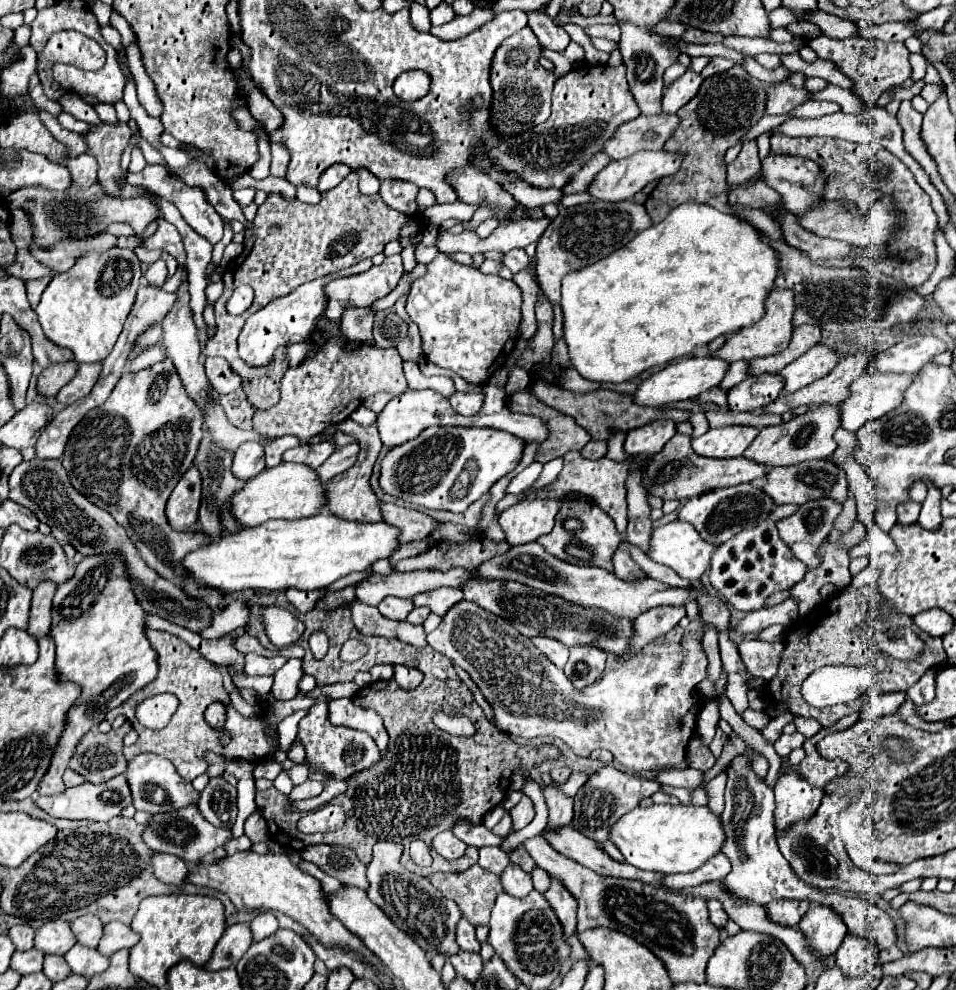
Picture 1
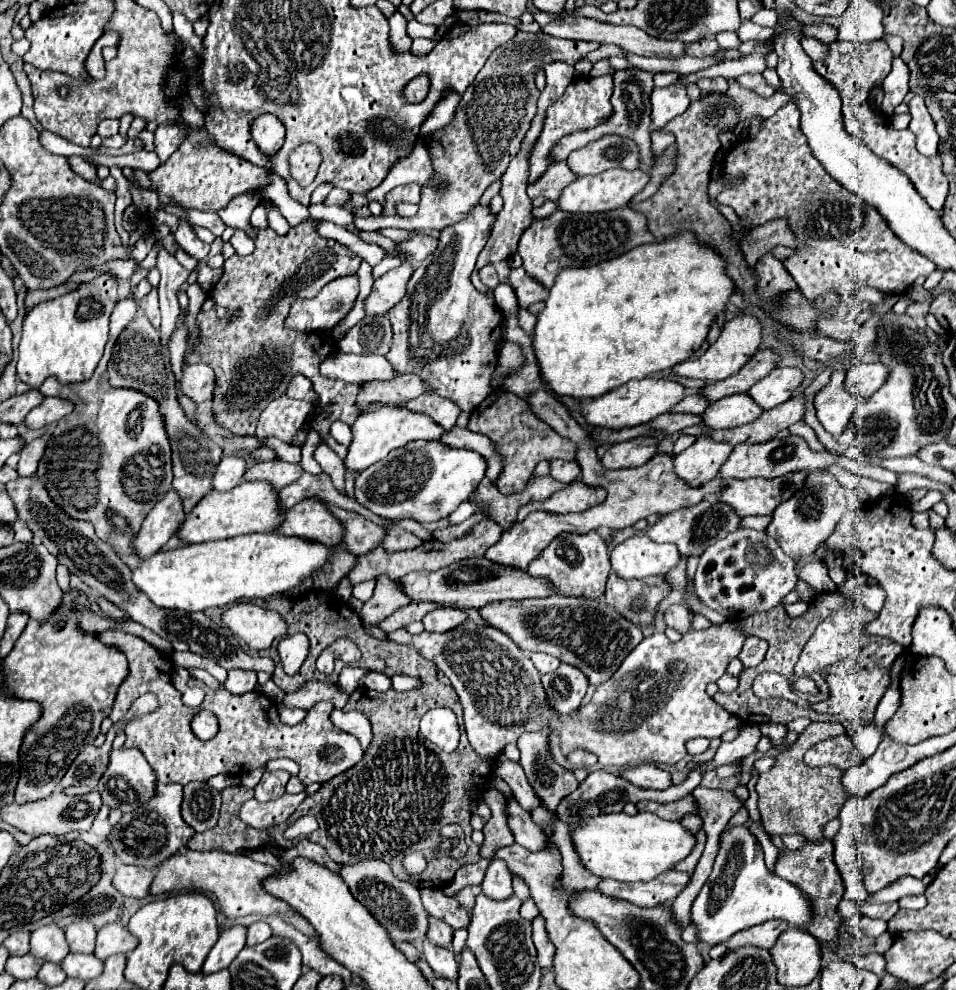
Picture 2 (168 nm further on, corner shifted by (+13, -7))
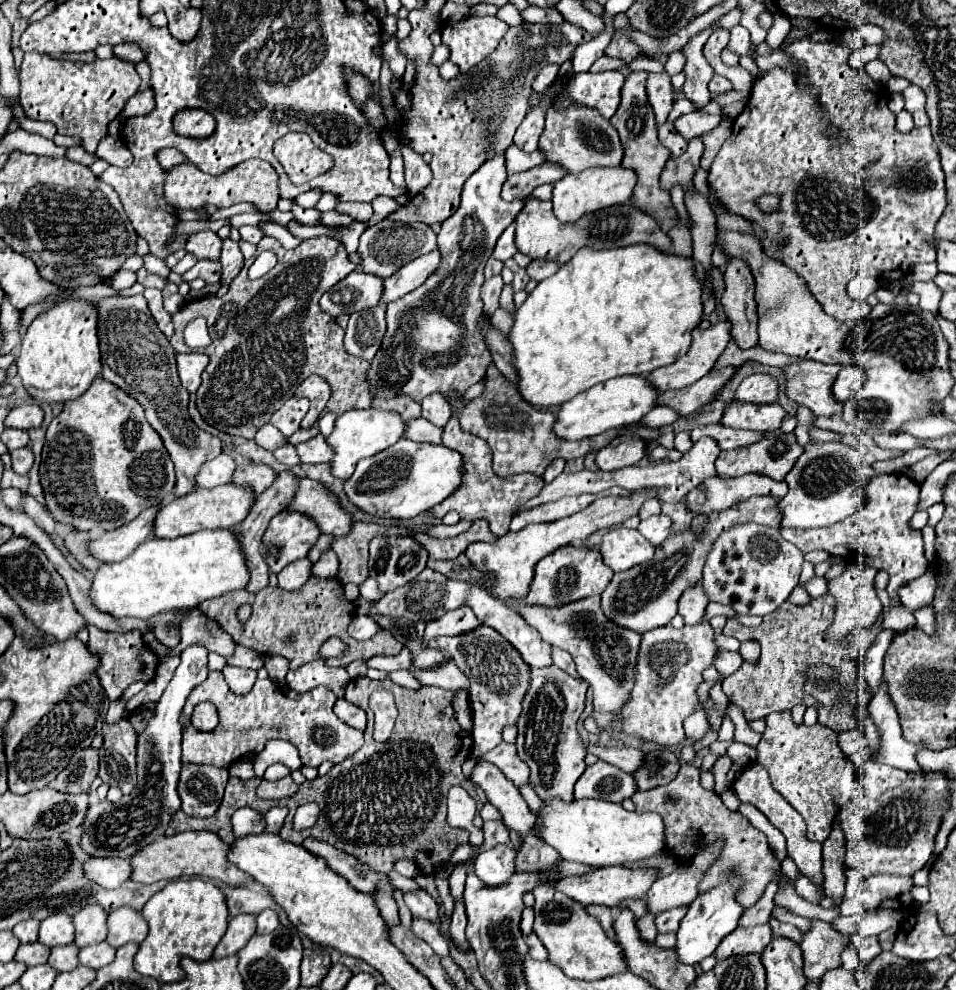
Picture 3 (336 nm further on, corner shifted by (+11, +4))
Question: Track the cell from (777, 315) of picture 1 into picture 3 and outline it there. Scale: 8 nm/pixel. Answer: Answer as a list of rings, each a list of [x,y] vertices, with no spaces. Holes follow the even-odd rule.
[[[720,321],[718,325],[702,331],[702,329],[694,329],[692,331],[692,345],[690,349],[678,357],[678,361],[674,361],[672,365],[666,365],[666,367],[660,367],[652,373],[646,375],[646,379],[650,381],[650,385],[654,385],[654,389],[658,389],[658,393],[664,393],[664,391],[670,391],[670,389],[682,389],[682,387],[688,387],[692,383],[696,383],[700,377],[704,377],[712,367],[714,367],[714,361],[720,357],[720,353],[726,349],[726,343],[730,341],[730,323],[728,321]]]

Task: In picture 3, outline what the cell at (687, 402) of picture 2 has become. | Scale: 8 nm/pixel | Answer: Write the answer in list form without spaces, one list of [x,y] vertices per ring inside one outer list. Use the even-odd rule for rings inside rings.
[[[654,407],[650,413],[646,413],[636,425],[644,425],[648,429],[658,429],[658,427],[664,427],[664,425],[670,425],[678,419],[678,415],[672,411],[672,409],[666,409],[666,407]]]

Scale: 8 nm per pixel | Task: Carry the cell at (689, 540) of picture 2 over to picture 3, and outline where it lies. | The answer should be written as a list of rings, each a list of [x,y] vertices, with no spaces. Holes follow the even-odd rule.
[[[656,515],[656,517],[650,517],[650,519],[644,519],[640,521],[638,525],[638,533],[642,533],[654,547],[658,547],[670,533],[670,517],[666,515]]]

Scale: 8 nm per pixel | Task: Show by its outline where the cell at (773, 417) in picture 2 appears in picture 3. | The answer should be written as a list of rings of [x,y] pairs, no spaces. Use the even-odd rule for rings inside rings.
[[[698,425],[690,431],[690,437],[694,443],[702,437],[712,437],[722,451],[730,451],[760,441],[762,433],[746,433],[742,429],[730,429],[726,425]]]

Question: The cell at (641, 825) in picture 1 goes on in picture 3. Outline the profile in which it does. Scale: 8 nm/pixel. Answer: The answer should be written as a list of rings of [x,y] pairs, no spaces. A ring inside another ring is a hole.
[[[560,797],[548,799],[538,809],[532,829],[544,843],[554,847],[562,859],[594,867],[646,859],[664,849],[664,825],[656,813],[640,815],[604,799],[574,799],[570,803],[562,801]]]

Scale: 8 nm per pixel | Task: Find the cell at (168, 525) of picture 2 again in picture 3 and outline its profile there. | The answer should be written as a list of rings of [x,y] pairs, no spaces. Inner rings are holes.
[[[150,507],[142,511],[134,521],[114,531],[102,533],[96,539],[90,539],[88,553],[102,563],[114,563],[126,559],[142,541],[150,539],[150,521],[154,521],[154,509],[158,507]]]

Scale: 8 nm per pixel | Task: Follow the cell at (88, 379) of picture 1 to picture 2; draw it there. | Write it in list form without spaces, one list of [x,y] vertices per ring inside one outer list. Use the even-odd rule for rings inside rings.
[[[48,396],[40,406],[36,406],[36,408],[24,418],[24,422],[26,422],[30,428],[42,428],[42,426],[46,426],[46,424],[52,424],[52,422],[62,420],[62,418],[68,416],[72,410],[74,410],[74,402],[70,402],[70,400],[66,400],[66,398],[60,398],[60,396]]]

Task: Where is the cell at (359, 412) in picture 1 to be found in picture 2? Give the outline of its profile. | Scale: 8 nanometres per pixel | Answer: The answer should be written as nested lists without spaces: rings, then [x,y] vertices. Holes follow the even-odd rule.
[[[336,420],[336,422],[330,426],[330,434],[332,434],[332,438],[334,438],[336,442],[340,442],[340,444],[344,444],[344,446],[348,446],[350,440],[352,440],[352,430],[350,430],[350,426],[348,426],[346,422],[340,422],[340,420]]]

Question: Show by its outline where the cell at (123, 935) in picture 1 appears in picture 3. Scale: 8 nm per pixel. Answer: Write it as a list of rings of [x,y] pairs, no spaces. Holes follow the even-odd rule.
[[[118,907],[108,917],[108,943],[122,947],[126,943],[142,943],[148,935],[146,919],[132,907]]]

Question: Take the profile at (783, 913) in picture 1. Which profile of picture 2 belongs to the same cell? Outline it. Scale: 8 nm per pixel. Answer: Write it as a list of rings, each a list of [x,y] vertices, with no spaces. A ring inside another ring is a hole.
[[[766,920],[762,924],[756,924],[754,928],[746,928],[746,930],[740,930],[736,932],[728,942],[728,950],[736,950],[740,946],[746,946],[746,944],[752,944],[752,946],[758,946],[758,948],[766,948],[770,950],[778,936],[788,928],[788,924],[784,924],[784,920]]]

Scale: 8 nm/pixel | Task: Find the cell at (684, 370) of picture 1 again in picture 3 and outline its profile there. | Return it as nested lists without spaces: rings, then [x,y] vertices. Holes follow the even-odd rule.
[[[618,377],[614,381],[606,381],[580,393],[574,401],[566,401],[560,407],[554,423],[554,435],[564,441],[580,441],[584,437],[598,435],[608,429],[618,429],[624,425],[632,425],[640,421],[652,407],[658,397],[658,391],[644,377]]]

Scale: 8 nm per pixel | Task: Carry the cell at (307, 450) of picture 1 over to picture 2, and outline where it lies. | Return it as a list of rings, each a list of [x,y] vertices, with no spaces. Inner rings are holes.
[[[280,458],[276,460],[268,460],[268,462],[258,462],[254,466],[248,468],[248,472],[244,474],[244,480],[268,480],[276,490],[292,484],[294,480],[298,480],[302,476],[302,466],[300,462],[292,464],[292,462],[284,462]]]

